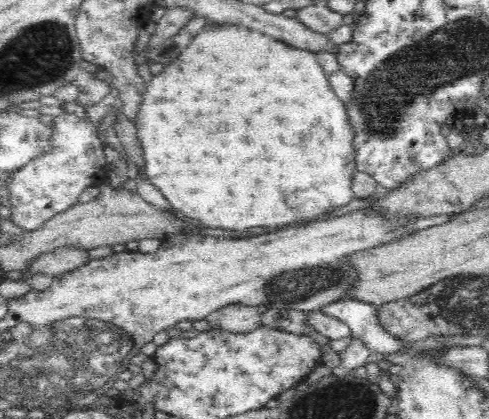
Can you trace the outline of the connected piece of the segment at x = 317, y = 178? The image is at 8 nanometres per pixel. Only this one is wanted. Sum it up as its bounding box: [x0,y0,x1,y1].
[139,23,357,231]

